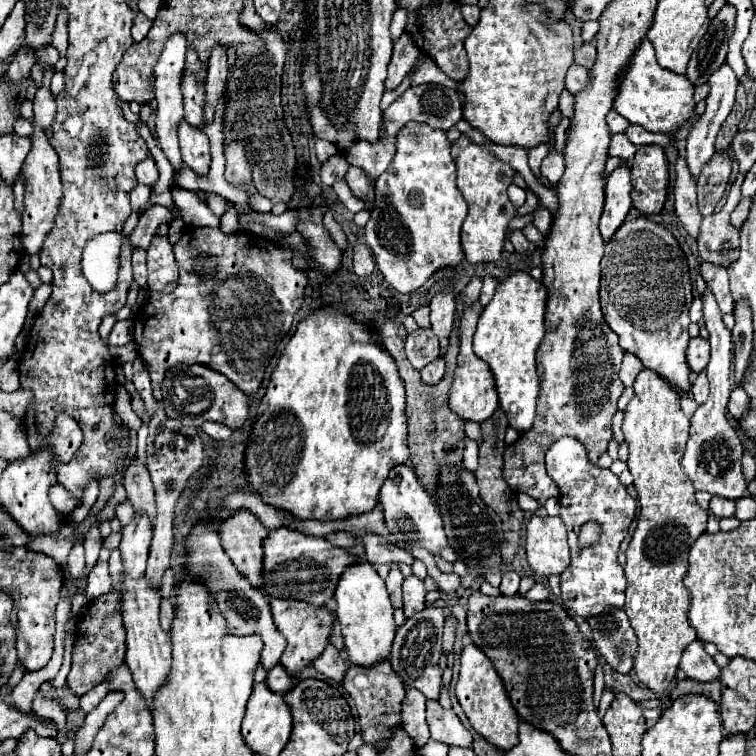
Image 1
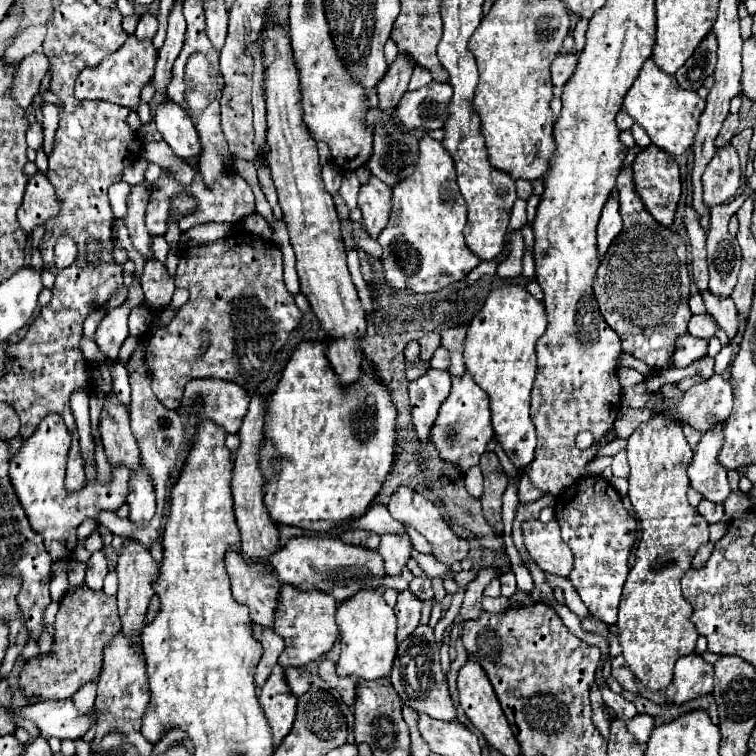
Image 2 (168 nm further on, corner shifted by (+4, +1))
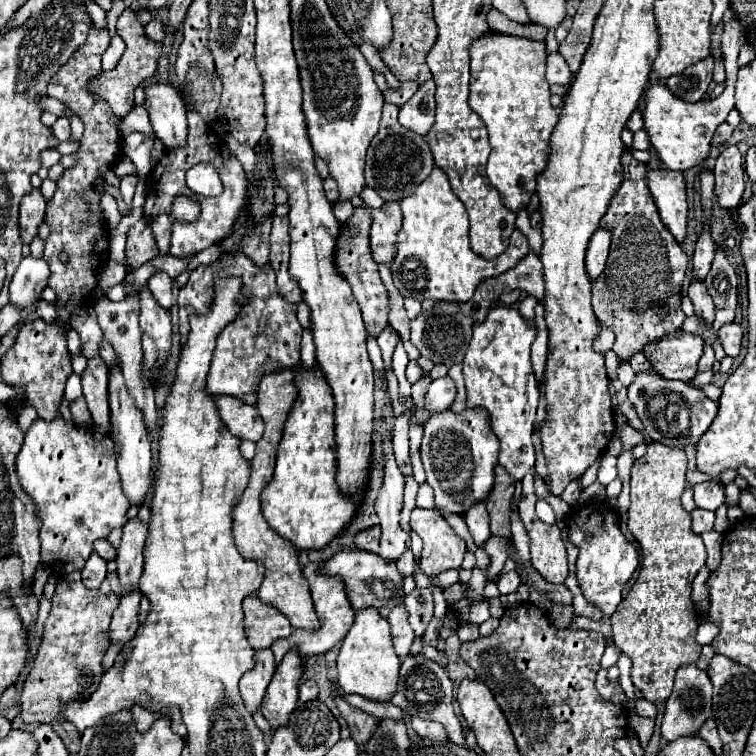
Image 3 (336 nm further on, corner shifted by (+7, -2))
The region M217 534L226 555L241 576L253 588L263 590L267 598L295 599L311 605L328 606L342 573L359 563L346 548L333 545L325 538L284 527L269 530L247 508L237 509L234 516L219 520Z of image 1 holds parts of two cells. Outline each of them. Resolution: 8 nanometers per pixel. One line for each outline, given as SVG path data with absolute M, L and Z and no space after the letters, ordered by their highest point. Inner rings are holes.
M247 508L237 509L234 516L225 520L219 520L218 522L217 534L221 539L221 545L226 555L228 555L234 567L241 573L241 576L248 580L253 588L260 590L263 590L265 587L263 581L263 543L265 538L269 536L269 533L270 530L263 525L262 520L256 514L252 514L251 510L247 510Z
M284 527L270 530L263 543L263 550L265 596L295 599L317 606L328 606L332 603L342 573L346 568L359 563L346 548L333 545L325 538Z

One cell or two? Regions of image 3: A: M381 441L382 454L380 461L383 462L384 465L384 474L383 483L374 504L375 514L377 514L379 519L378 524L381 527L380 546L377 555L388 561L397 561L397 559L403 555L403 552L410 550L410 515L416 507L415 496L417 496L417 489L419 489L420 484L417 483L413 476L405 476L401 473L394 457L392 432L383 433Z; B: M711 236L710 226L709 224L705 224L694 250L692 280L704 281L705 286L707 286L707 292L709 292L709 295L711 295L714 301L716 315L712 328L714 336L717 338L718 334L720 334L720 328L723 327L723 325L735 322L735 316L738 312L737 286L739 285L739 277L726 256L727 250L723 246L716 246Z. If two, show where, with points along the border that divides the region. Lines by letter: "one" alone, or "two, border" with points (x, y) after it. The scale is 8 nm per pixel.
A: two, border (406, 476), (399, 523), (408, 534)
B: two, border (717, 246), (706, 277), (702, 280)

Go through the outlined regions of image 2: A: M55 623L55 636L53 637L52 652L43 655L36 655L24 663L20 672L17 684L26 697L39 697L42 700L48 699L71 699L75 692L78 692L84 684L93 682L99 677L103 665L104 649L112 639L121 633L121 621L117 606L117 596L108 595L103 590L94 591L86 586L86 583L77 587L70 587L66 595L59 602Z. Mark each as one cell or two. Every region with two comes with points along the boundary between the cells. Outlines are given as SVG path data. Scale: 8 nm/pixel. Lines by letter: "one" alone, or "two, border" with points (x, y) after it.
A: one

